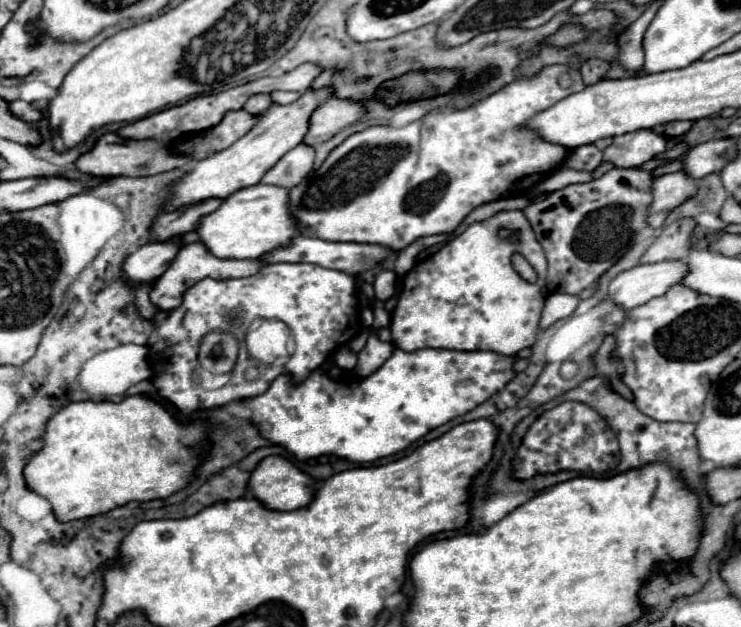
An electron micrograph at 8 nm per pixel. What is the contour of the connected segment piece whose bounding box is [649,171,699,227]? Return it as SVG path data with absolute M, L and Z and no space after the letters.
M685 171L657 177L653 183L653 205L649 207L649 225L661 227L669 213L687 199L695 197L697 191L697 179L689 177Z

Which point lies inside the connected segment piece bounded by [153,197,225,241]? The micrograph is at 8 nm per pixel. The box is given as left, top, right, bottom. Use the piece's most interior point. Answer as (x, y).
(183, 220)

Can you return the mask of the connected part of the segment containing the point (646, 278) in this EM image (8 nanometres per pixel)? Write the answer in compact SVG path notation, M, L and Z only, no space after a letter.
M659 261L653 265L637 265L619 273L609 285L609 299L623 309L633 309L653 297L665 295L673 285L689 273L685 261Z

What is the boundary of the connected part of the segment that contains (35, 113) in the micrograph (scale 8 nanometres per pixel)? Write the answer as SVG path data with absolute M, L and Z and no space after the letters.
M13 101L13 103L9 103L9 107L11 107L11 113L15 117L23 119L23 121L39 123L43 119L43 113L37 107L33 107L31 103L27 103L27 101Z

